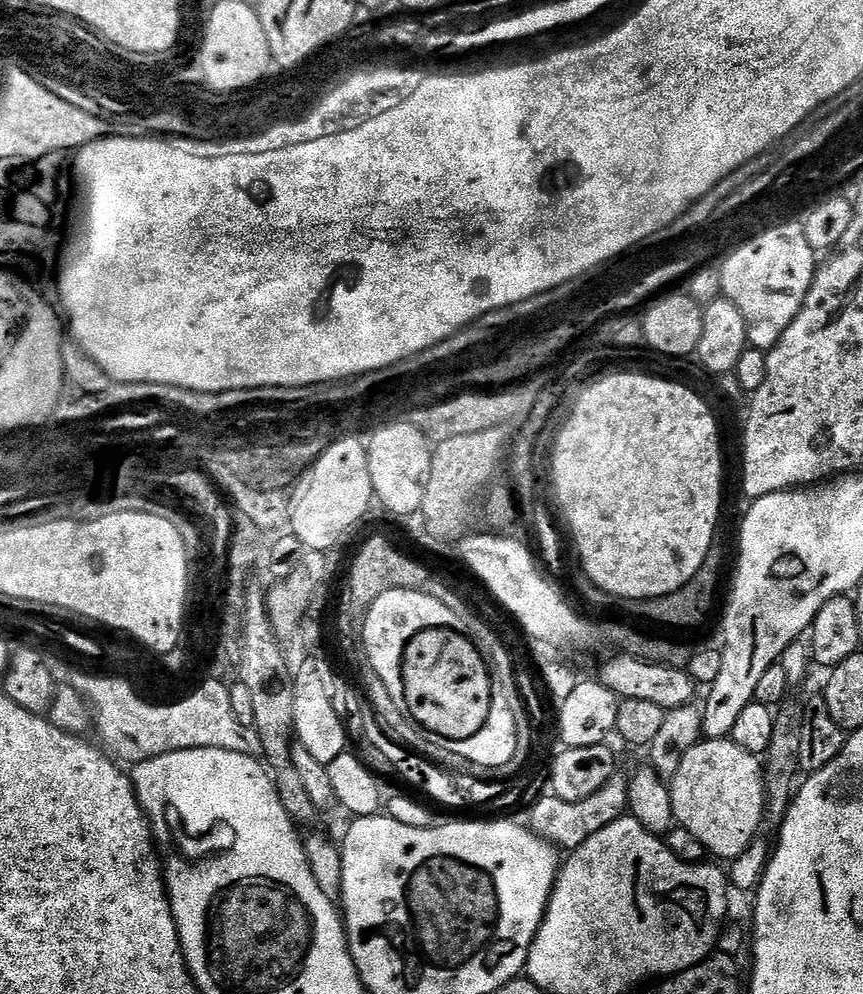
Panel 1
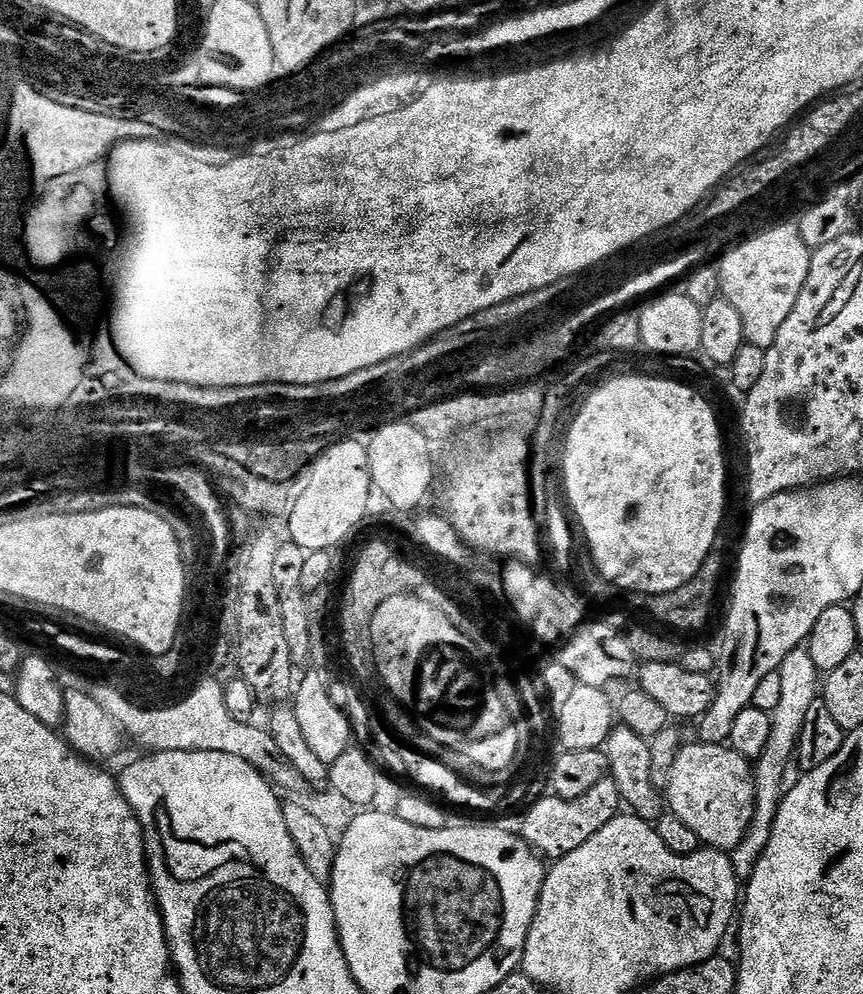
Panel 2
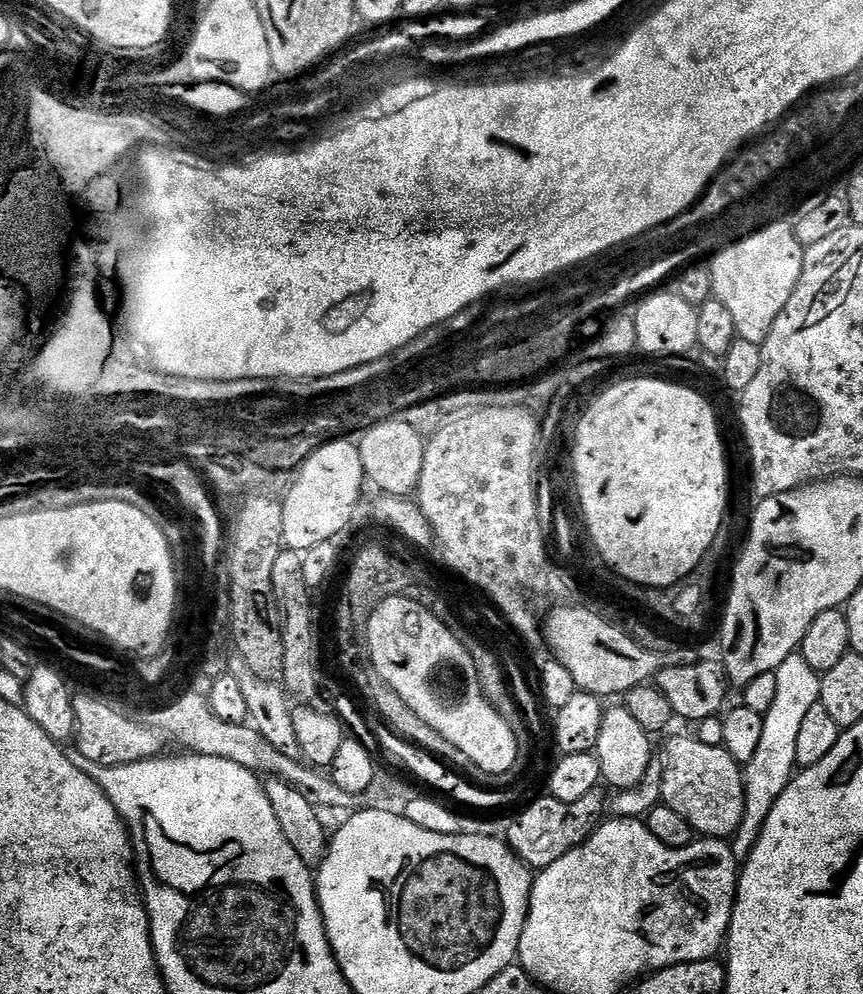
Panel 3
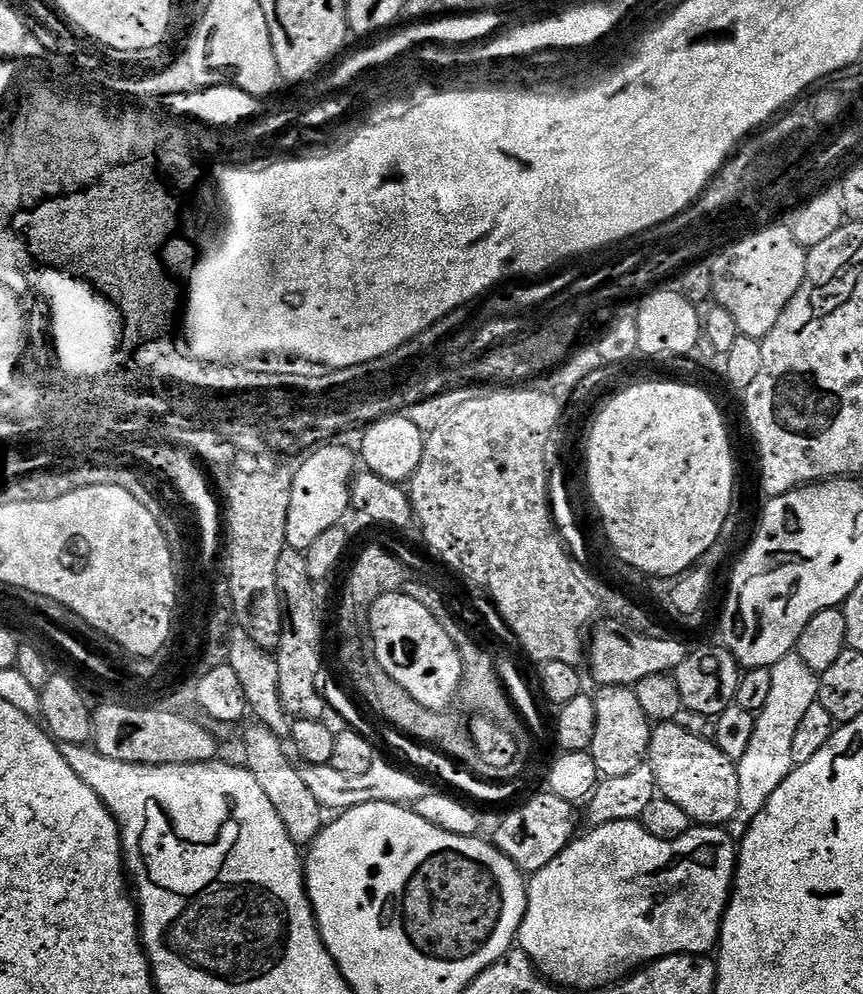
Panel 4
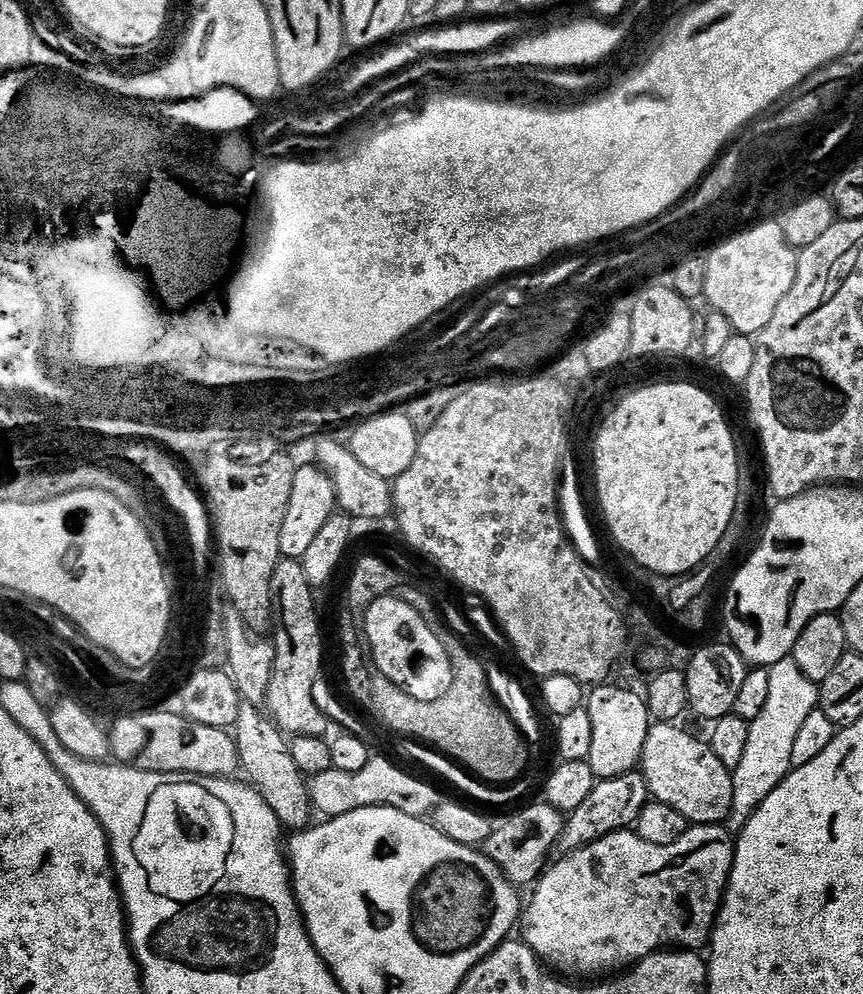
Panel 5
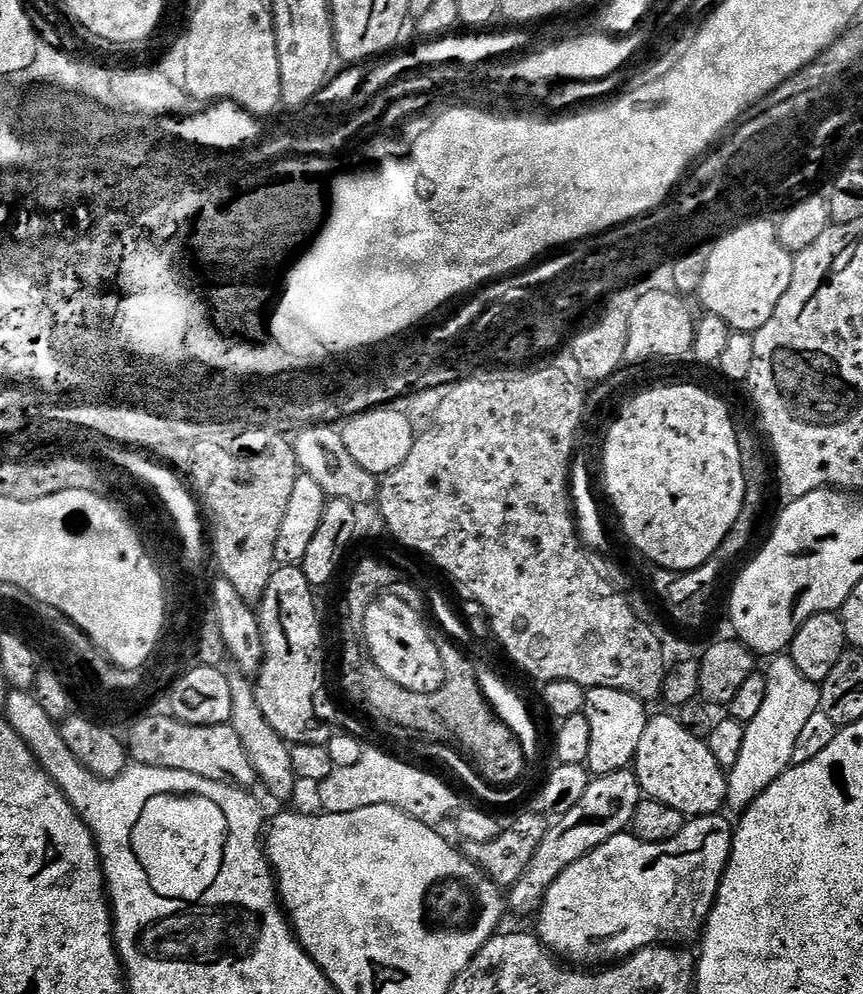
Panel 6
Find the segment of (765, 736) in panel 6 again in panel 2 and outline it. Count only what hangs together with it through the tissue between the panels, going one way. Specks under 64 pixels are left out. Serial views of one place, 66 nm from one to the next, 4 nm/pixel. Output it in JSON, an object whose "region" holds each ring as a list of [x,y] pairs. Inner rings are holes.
{"region":[[[801,646],[791,650],[781,662],[778,671],[782,678],[782,699],[778,702],[778,710],[770,714],[772,718],[770,742],[766,742],[766,750],[762,750],[759,760],[754,764],[756,777],[754,818],[746,830],[746,838],[742,838],[742,842],[738,842],[738,846],[730,853],[734,874],[740,882],[747,882],[754,874],[758,858],[762,858],[762,853],[770,842],[770,830],[774,830],[774,818],[778,818],[780,804],[784,801],[786,791],[784,779],[788,776],[788,763],[793,763],[800,731],[806,722],[806,710],[814,706],[822,688],[822,673],[814,666],[814,658],[810,658],[807,647]]]}

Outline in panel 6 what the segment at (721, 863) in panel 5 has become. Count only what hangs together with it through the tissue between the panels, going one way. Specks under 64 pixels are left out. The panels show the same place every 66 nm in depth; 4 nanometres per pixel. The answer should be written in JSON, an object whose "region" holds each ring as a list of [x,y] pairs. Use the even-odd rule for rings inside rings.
{"region":[[[717,814],[689,819],[682,834],[670,838],[670,842],[647,844],[631,834],[621,834],[602,842],[602,846],[593,852],[578,858],[574,866],[562,870],[544,895],[544,902],[538,909],[541,944],[573,965],[604,966],[644,948],[684,946],[687,940],[695,941],[712,913],[732,853],[733,831],[733,821],[728,821],[724,814]]]}

